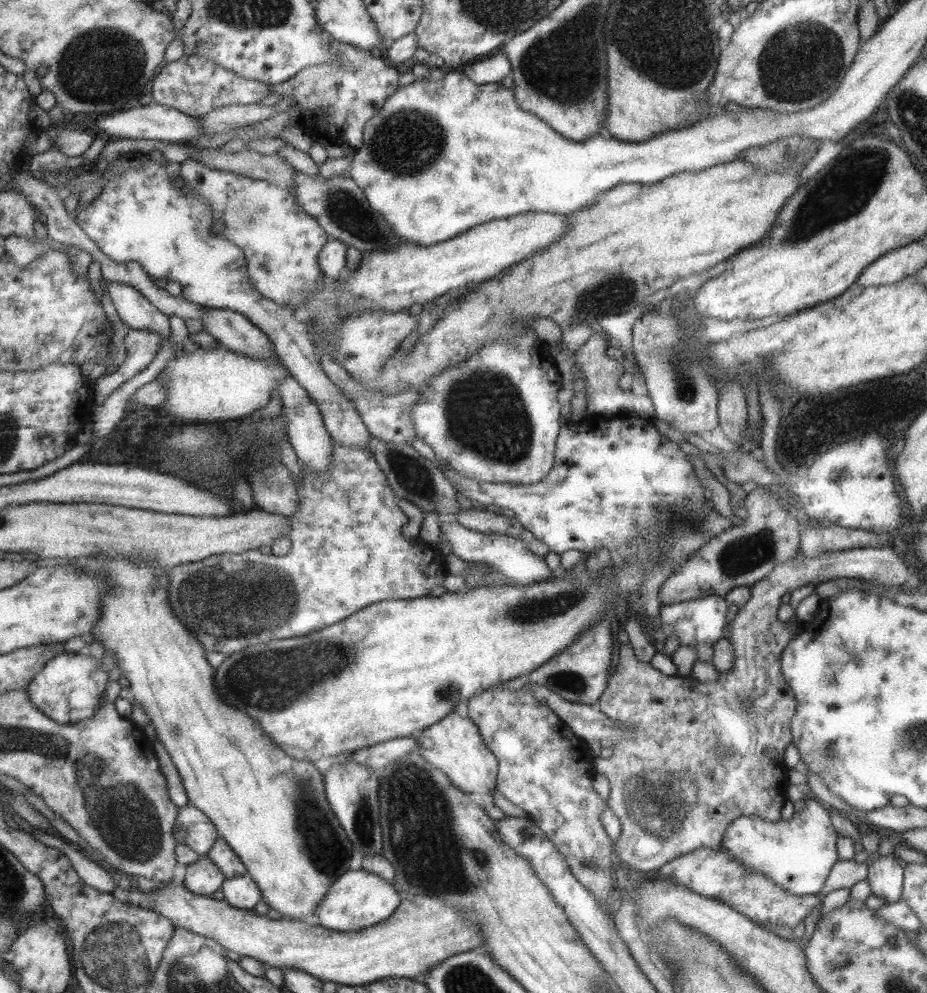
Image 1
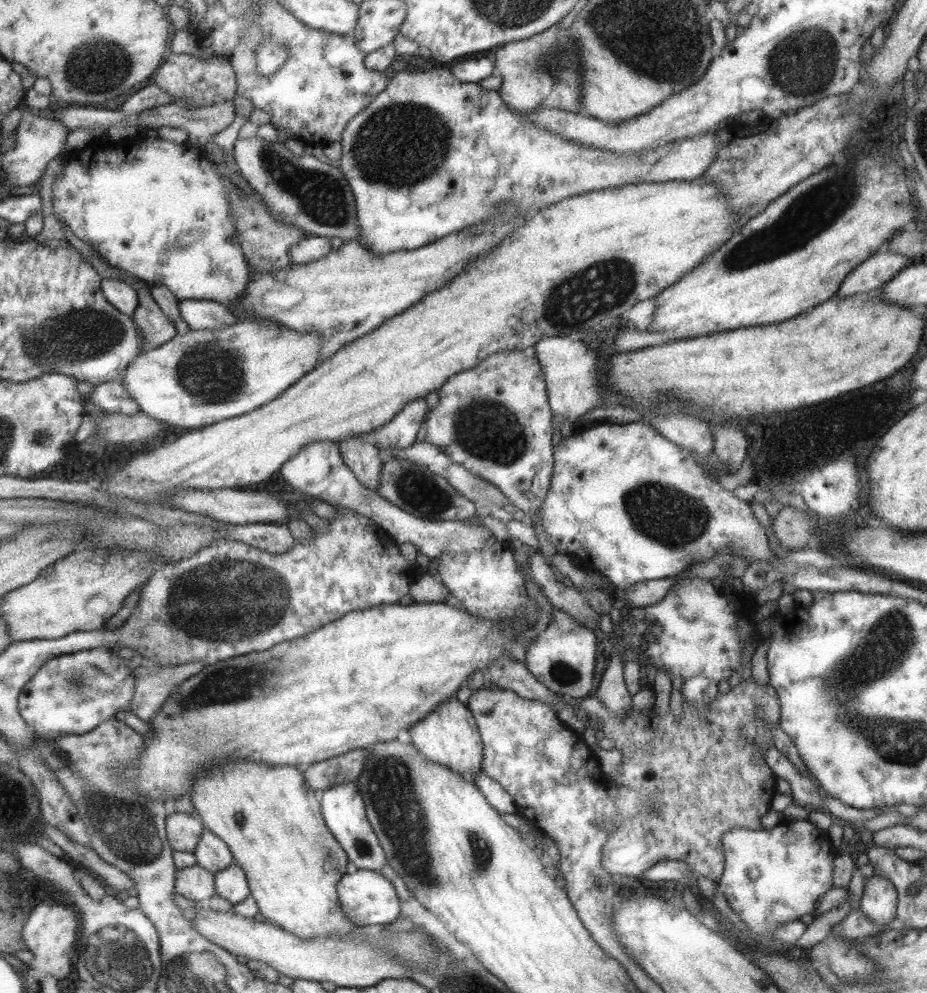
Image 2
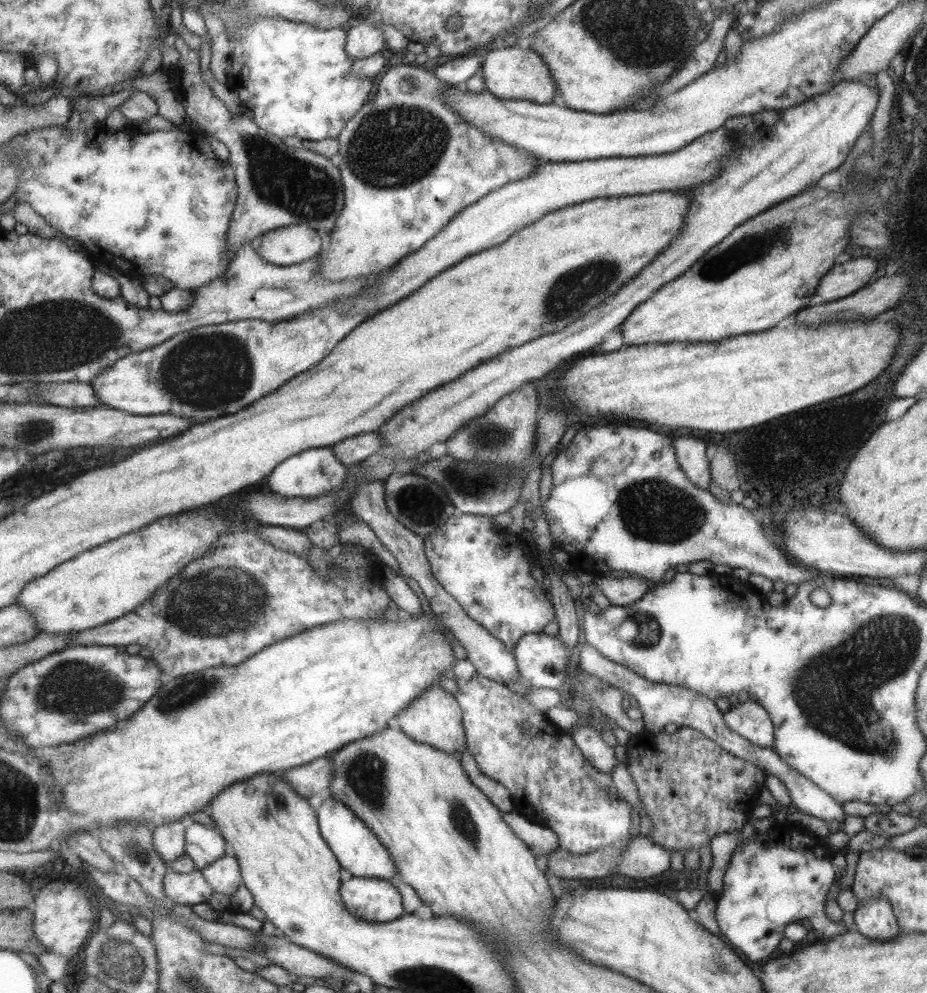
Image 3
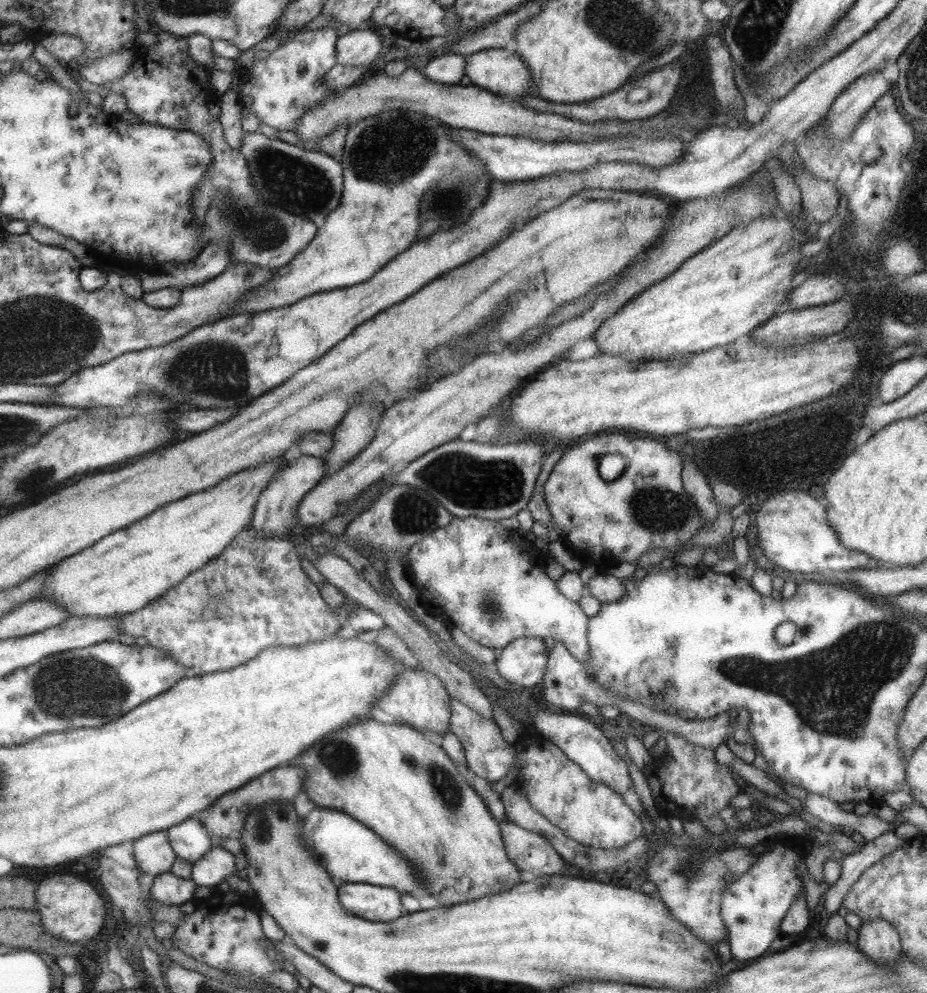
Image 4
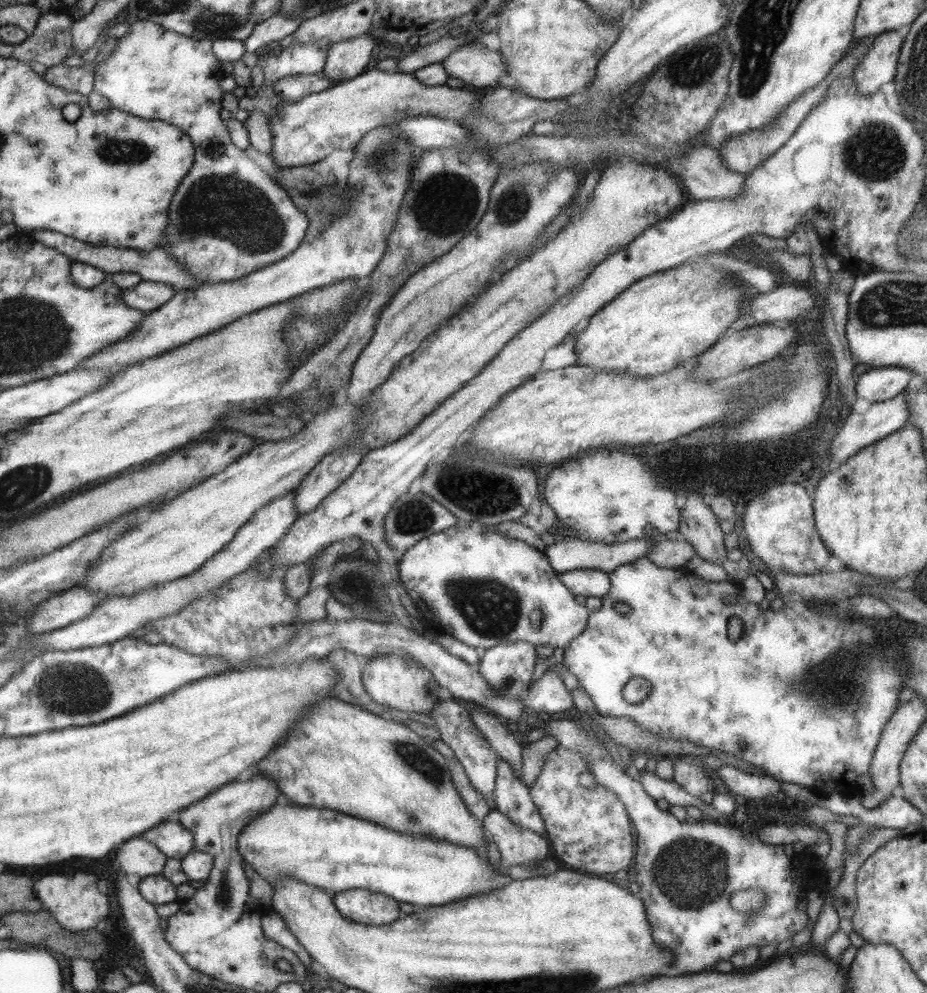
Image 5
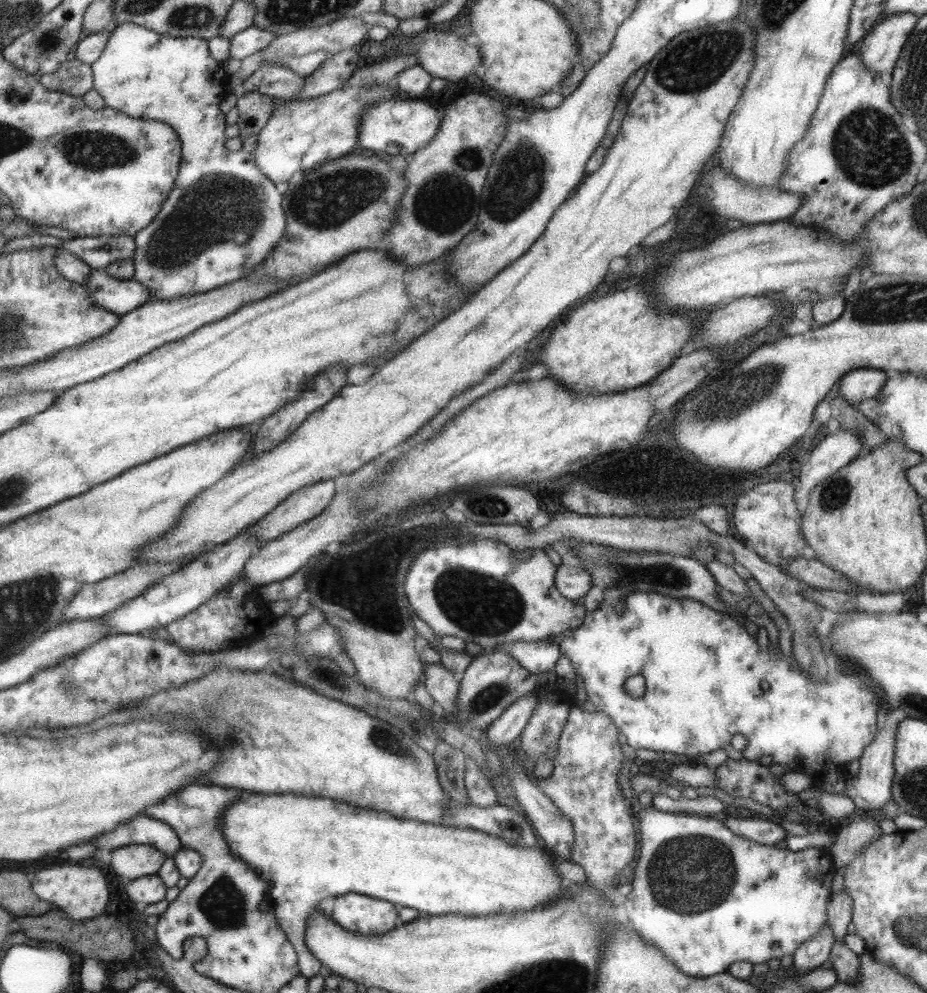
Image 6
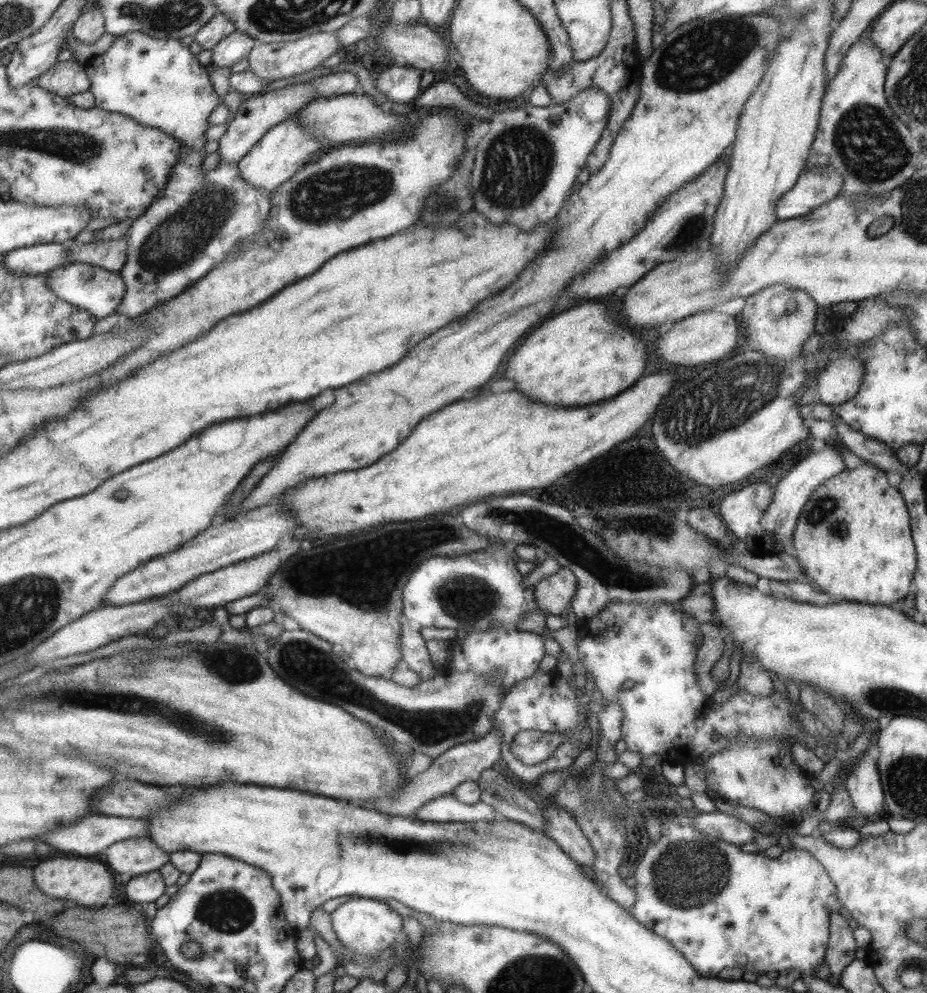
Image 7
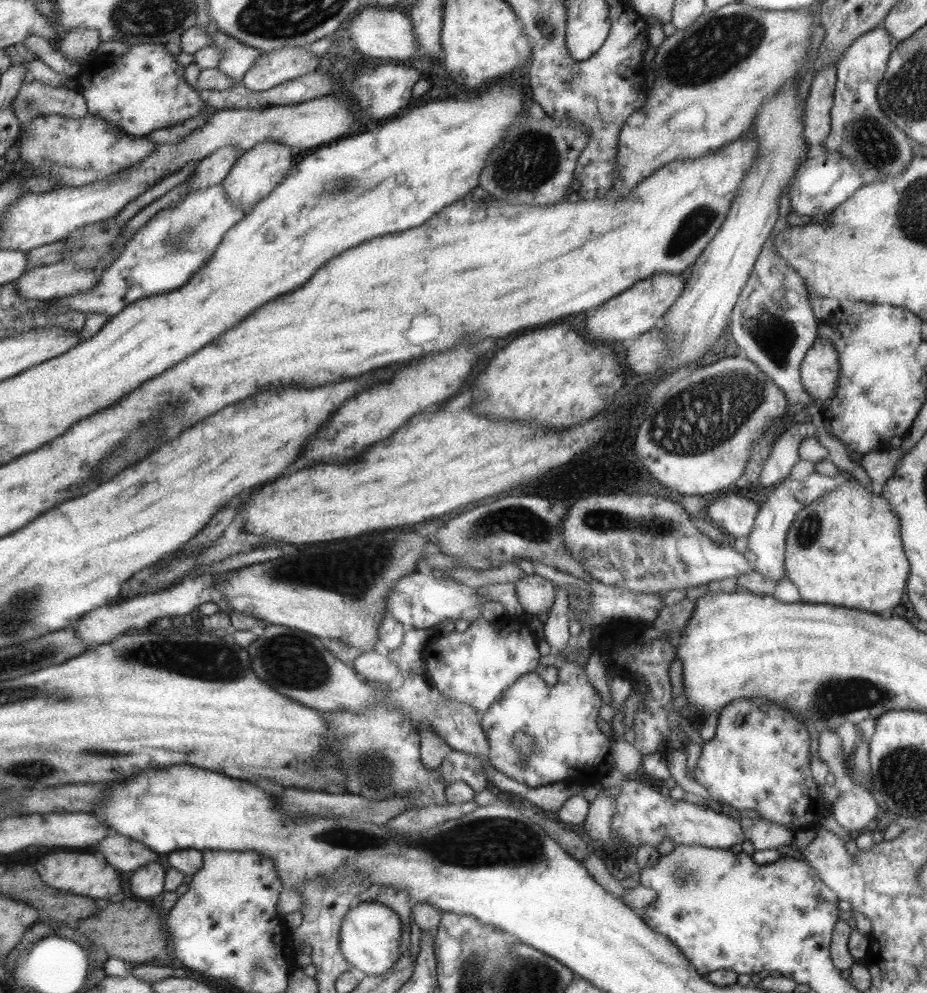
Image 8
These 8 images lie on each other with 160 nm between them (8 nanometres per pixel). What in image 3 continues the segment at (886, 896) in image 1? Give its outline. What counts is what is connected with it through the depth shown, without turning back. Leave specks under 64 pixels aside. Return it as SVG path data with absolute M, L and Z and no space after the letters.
M882 896L857 905L853 920L853 927L869 940L889 940L900 934L892 906Z

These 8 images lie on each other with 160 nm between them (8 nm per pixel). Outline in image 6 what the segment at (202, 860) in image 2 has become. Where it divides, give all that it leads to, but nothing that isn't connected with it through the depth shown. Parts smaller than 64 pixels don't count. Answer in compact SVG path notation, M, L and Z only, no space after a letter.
M143 814L117 824L107 832L98 834L91 840L91 843L98 851L103 846L116 849L123 845L149 845L169 857L172 857L177 850L184 848L176 832L168 824Z

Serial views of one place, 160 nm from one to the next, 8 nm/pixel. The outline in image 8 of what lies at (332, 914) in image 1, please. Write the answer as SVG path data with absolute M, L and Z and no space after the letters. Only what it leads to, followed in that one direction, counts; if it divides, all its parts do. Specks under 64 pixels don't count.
M359 901L342 918L339 933L339 946L349 968L360 970L367 976L386 973L400 957L399 934L401 923L394 910L378 902Z

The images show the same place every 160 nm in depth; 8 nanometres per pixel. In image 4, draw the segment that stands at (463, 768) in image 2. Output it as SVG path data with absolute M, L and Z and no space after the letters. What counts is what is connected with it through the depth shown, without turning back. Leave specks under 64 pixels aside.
M409 669L395 676L395 680L376 700L377 706L400 724L411 728L425 728L435 734L445 734L449 730L450 698L439 678L423 669Z

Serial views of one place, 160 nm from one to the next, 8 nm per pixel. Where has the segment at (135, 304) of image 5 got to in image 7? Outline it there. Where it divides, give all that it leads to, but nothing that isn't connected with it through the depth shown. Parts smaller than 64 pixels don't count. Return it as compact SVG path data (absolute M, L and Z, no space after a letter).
M85 263L67 264L46 272L48 289L61 300L88 310L97 319L114 312L124 293L124 284L117 271L103 270L97 266Z

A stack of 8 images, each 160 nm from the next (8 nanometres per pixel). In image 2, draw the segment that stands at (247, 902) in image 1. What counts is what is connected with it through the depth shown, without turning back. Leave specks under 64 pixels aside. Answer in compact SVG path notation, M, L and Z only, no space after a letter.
M234 862L214 876L216 894L231 905L241 902L250 894L245 873Z

